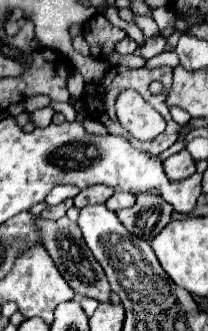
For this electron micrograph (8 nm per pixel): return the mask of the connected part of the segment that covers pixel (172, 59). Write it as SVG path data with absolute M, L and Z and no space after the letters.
M173 50L173 52L163 52L163 54L157 54L155 58L151 58L151 60L147 62L147 66L161 66L161 64L167 64L167 66L171 66L171 68L179 66L179 56L177 56L177 52L175 52L175 50Z

